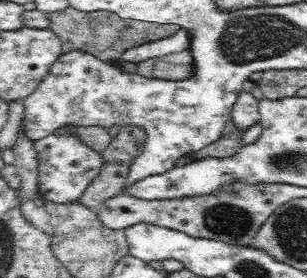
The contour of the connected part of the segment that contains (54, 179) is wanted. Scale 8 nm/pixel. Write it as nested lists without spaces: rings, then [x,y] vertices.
[[[73,125],[59,127],[54,134],[35,141],[34,148],[38,152],[38,193],[45,201],[59,204],[77,201],[104,165],[101,152],[87,146],[75,134]]]

